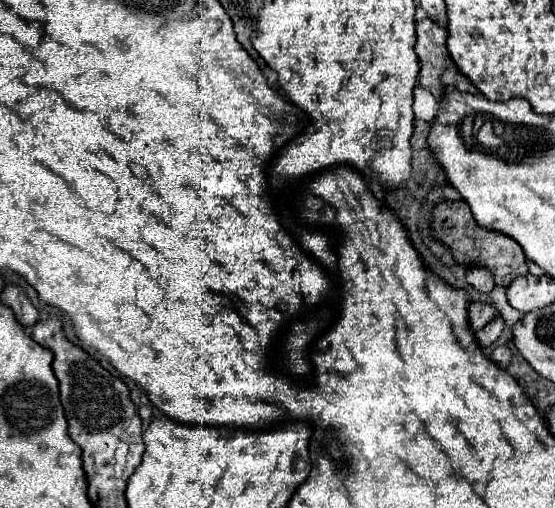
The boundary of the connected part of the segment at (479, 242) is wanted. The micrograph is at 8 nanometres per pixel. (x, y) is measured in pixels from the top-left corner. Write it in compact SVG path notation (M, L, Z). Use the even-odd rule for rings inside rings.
M461 199L437 203L431 211L431 229L433 229L433 237L453 251L453 259L457 265L489 269L499 287L507 287L515 277L529 273L527 257L523 255L523 249L519 247L519 243L515 243L513 239L501 233L481 229L479 225L475 225L469 207Z

